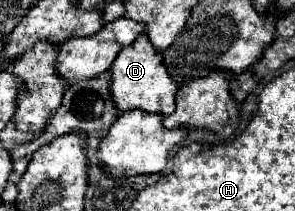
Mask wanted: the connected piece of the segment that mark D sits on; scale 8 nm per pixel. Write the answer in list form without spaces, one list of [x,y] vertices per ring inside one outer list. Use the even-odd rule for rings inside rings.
[[[139,35],[135,43],[125,47],[111,67],[111,85],[109,93],[113,95],[113,105],[117,111],[131,111],[141,109],[145,113],[157,113],[157,115],[171,115],[175,111],[175,93],[177,83],[169,77],[161,53],[153,49],[149,39],[145,35]]]

